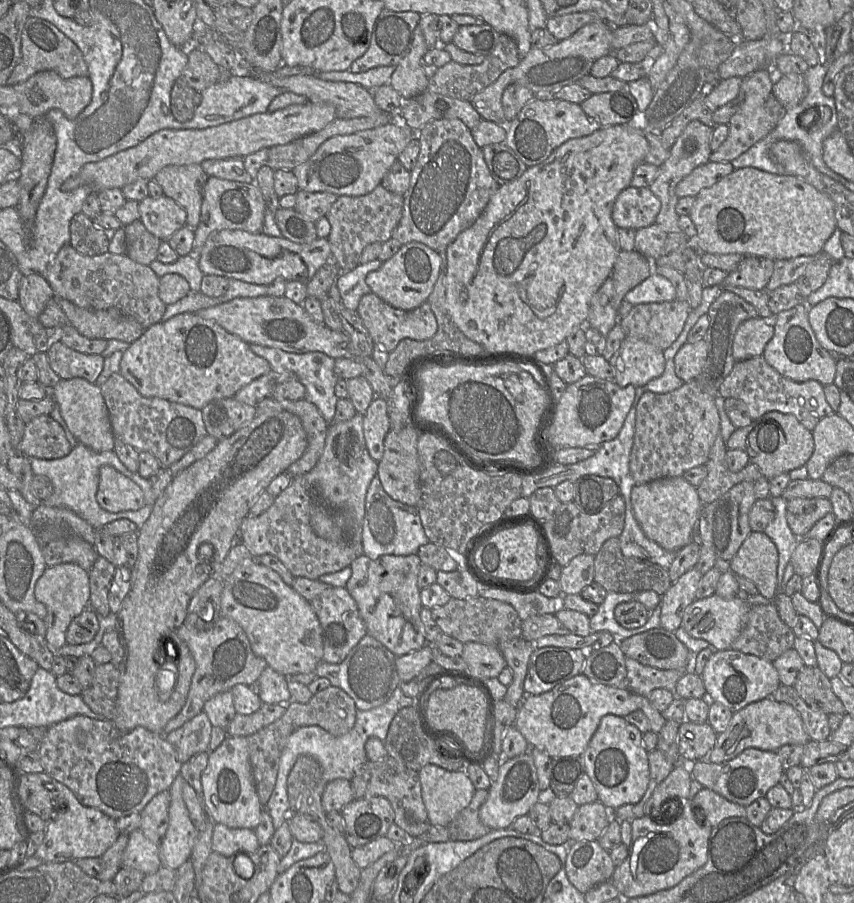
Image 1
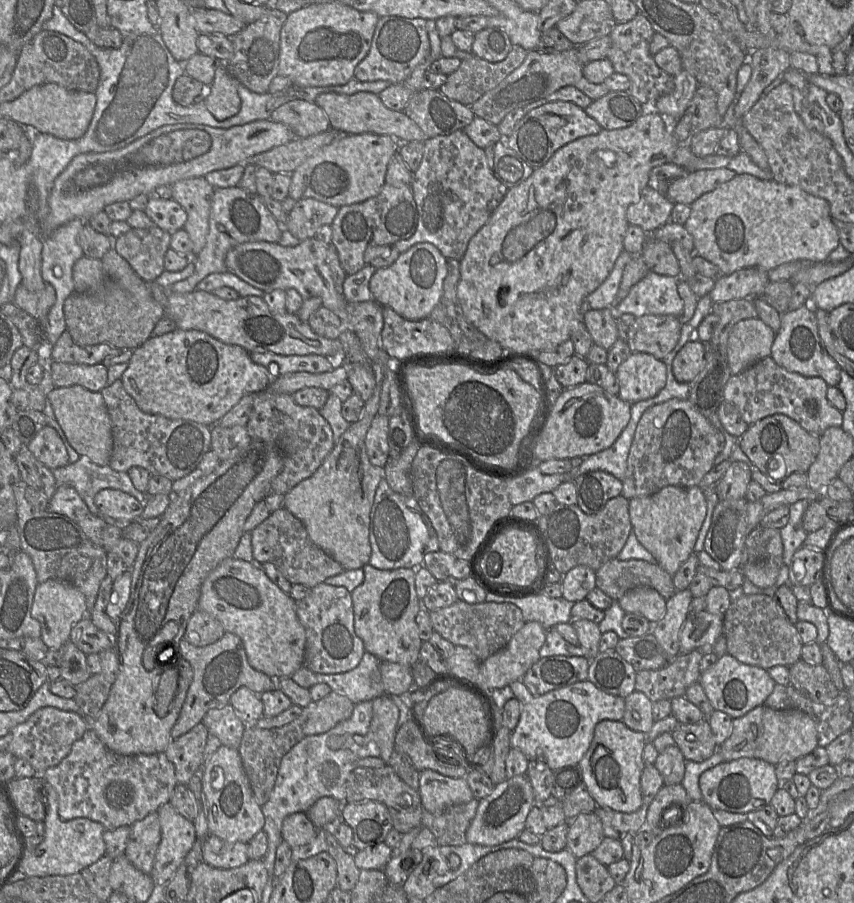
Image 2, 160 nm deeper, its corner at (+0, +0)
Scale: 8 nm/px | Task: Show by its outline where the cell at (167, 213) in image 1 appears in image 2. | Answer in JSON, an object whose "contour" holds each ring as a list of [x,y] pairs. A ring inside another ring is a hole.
{"contour":[[[150,197],[144,213],[155,226],[169,234],[183,229],[187,220],[187,213],[173,199],[162,200]]]}

